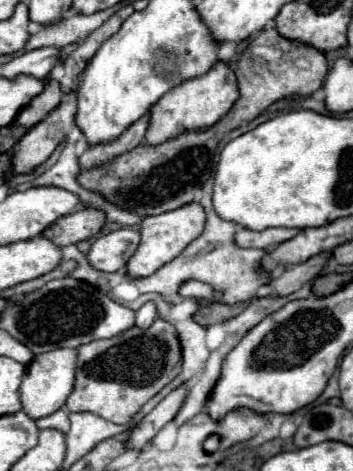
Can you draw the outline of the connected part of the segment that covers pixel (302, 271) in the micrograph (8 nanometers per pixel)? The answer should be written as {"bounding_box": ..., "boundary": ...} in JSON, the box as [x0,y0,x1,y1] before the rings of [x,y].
{"bounding_box":[271,255,331,297],"boundary":[[[313,255],[311,259],[307,259],[305,263],[297,263],[297,265],[291,265],[291,267],[285,267],[279,275],[275,275],[271,279],[271,287],[273,287],[273,293],[271,295],[279,295],[279,297],[285,297],[285,295],[291,295],[295,293],[297,289],[301,289],[307,281],[315,279],[321,269],[325,267],[325,263],[331,259],[331,255]]]}

